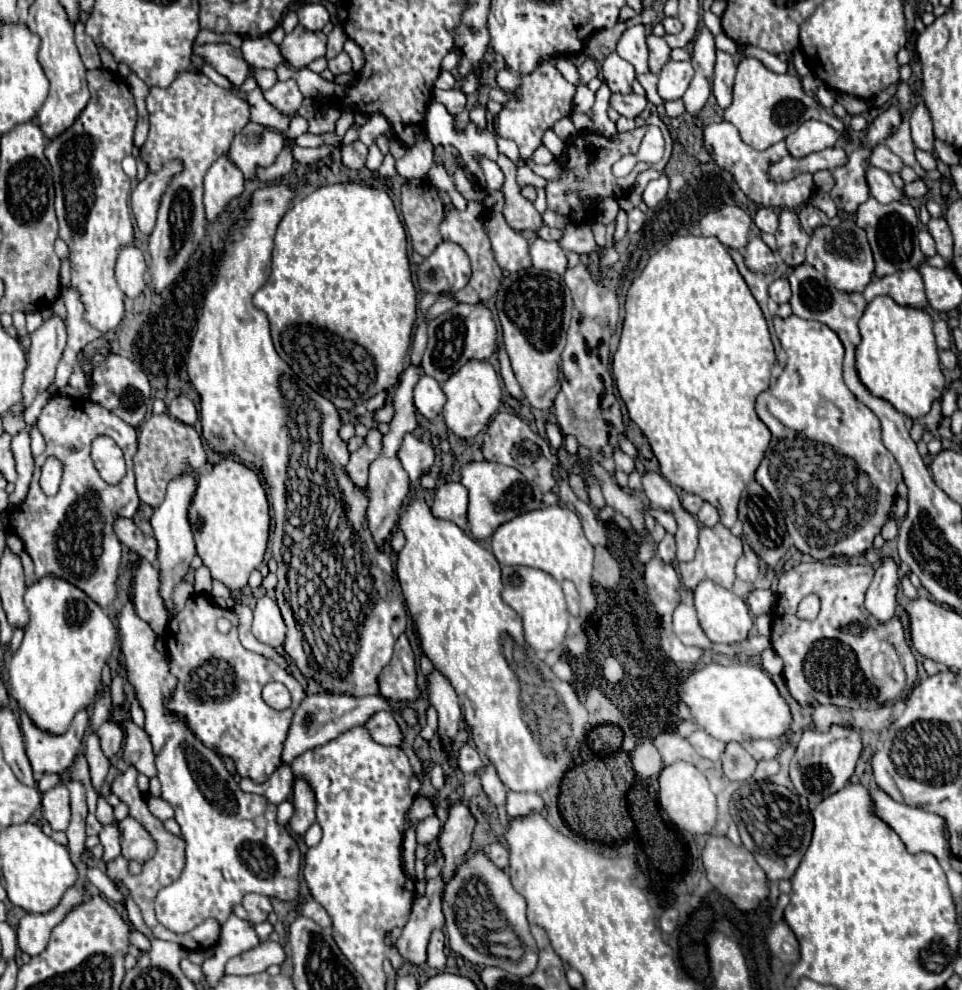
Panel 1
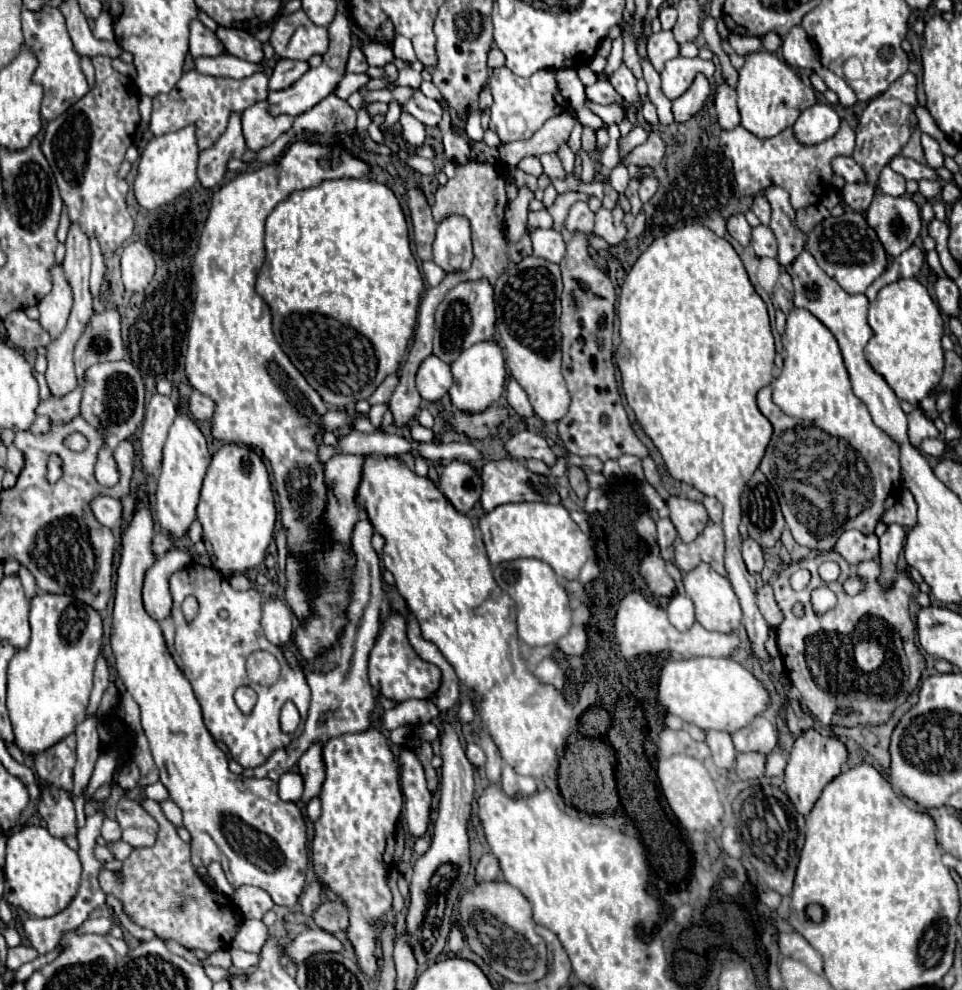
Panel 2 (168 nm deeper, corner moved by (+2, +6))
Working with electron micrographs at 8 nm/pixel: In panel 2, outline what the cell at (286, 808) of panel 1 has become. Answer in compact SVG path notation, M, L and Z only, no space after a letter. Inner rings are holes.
M287 772L279 780L279 798L283 802L299 802L303 794L303 778L297 772Z

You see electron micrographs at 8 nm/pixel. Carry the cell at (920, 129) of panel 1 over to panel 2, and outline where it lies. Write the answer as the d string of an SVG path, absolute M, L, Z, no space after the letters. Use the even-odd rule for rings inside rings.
M923 134L923 136L921 136L921 144L923 144L923 150L925 150L927 164L929 164L931 168L943 166L943 154L941 154L941 148L939 148L939 144L937 144L929 134Z

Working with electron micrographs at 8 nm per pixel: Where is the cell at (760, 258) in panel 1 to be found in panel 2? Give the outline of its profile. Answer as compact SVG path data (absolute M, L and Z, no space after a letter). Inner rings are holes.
M757 226L753 228L753 236L751 236L751 248L755 252L755 256L763 258L763 256L777 256L777 242L775 236L771 232L769 226Z

